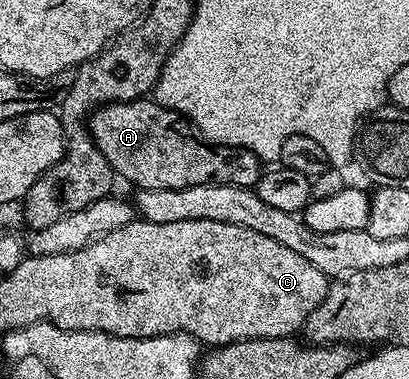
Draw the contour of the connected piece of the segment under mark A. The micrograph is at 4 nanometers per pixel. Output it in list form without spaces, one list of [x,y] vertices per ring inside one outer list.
[[[153,99],[129,100],[104,104],[95,108],[88,117],[90,136],[104,158],[119,177],[122,176],[138,190],[184,190],[188,186],[208,186],[209,184],[227,184],[241,188],[254,188],[264,171],[263,161],[252,150],[230,148],[227,144],[214,144],[192,121],[154,103]]]

